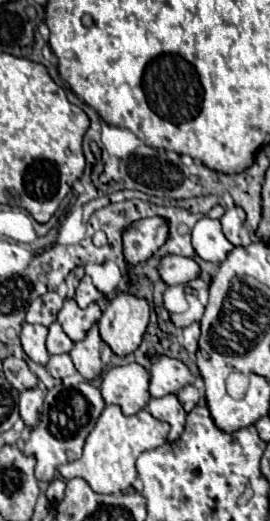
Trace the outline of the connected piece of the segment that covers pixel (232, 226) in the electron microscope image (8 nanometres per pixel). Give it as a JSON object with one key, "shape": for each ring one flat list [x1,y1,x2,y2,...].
{"shape":[[234,206,234,208,228,208,224,212,224,216,220,218,222,222,222,230,224,230,224,236,234,244,234,246,240,246,240,228,244,226,244,220,246,220,246,214,242,208]]}

